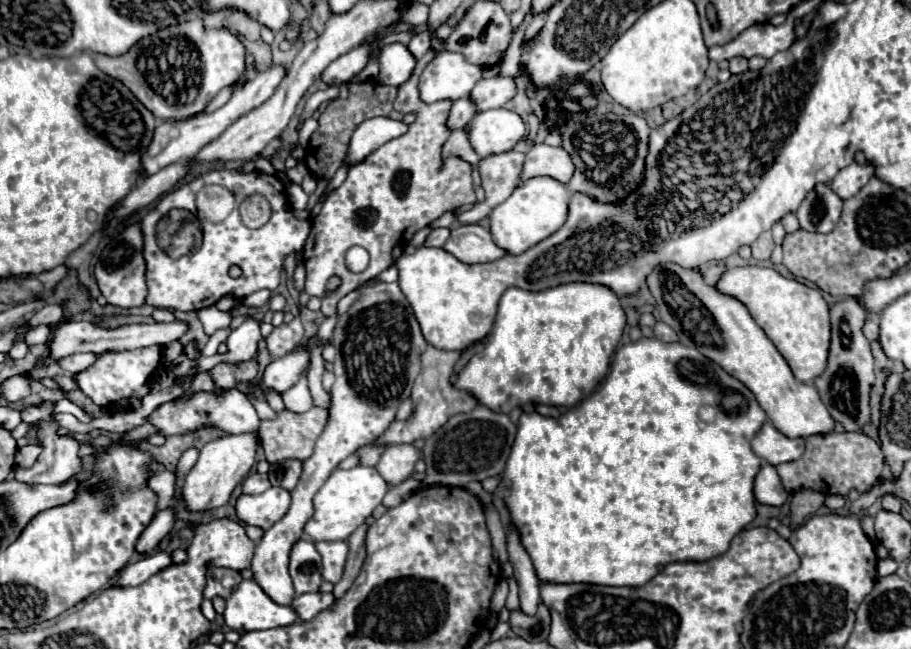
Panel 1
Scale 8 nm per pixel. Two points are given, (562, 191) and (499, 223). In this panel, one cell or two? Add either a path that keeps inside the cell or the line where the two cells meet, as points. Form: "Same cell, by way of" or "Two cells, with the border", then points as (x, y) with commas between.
Same cell, by way of (551, 204)

